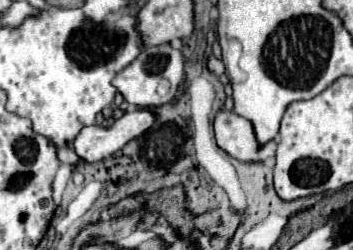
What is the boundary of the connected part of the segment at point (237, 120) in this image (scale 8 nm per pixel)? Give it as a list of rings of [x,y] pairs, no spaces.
[[[221,111],[215,117],[215,139],[217,145],[229,153],[231,157],[243,161],[243,163],[255,163],[265,161],[267,157],[275,155],[275,141],[259,145],[251,121],[245,117],[239,117],[235,111]]]

